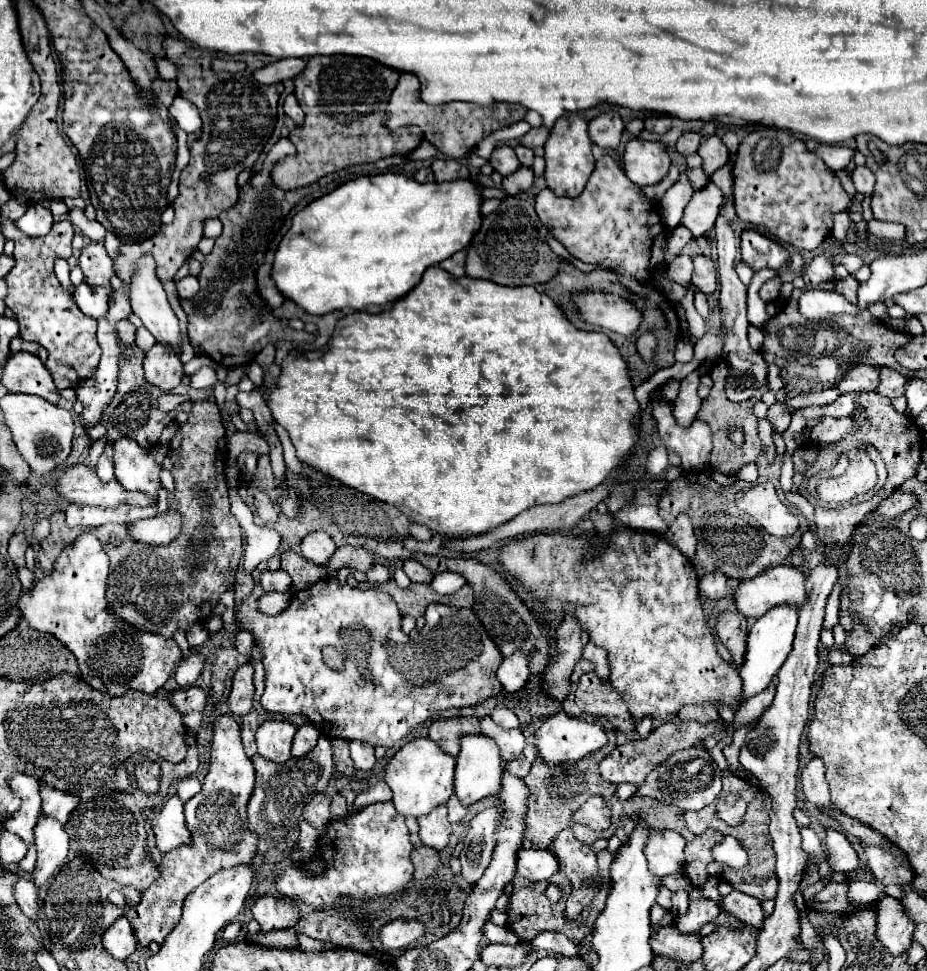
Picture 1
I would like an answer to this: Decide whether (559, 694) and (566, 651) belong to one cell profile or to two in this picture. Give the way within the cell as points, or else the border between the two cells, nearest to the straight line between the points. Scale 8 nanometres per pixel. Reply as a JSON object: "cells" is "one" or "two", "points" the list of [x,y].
{"cells":"one","points":[[559,673]]}

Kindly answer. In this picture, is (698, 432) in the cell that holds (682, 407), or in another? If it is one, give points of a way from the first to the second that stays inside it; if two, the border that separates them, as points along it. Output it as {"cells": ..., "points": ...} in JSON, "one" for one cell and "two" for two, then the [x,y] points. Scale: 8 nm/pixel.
{"cells":"two","points":[[672,406],[672,414],[674,415],[674,420],[676,420],[676,422],[681,427],[690,427],[696,420]]}

